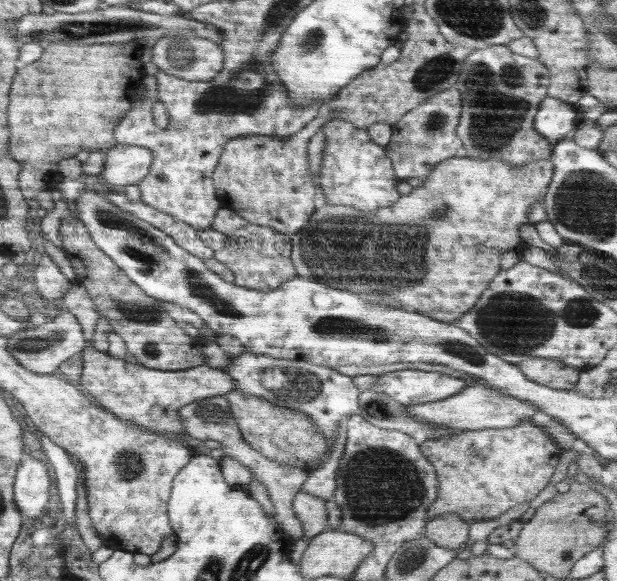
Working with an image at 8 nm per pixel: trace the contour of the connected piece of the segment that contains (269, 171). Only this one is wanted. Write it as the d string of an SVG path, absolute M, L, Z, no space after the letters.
M322 105L318 114L292 136L246 135L228 141L212 176L220 205L231 208L240 218L252 224L268 226L286 235L292 236L306 227L316 209L314 205L316 190L308 168L308 143L326 121L338 119L340 115L343 114L339 110L330 112L325 105Z

